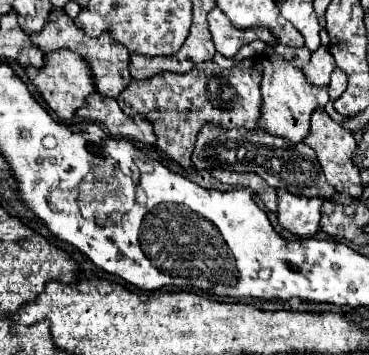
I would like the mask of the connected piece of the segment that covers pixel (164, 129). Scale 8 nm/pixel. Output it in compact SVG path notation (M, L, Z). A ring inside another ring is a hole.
M245 59L241 63L237 63L231 69L221 69L215 61L207 61L201 63L197 67L193 67L191 71L177 75L177 73L161 73L155 75L151 79L145 81L131 81L121 95L117 97L117 103L121 107L121 111L125 111L127 115L145 115L153 127L155 127L155 135L157 135L157 147L167 153L171 159L175 159L183 169L191 169L191 153L195 147L195 139L199 129L203 127L203 123L215 123L221 127L245 127L245 129L257 129L257 119L261 115L261 65L255 59Z

